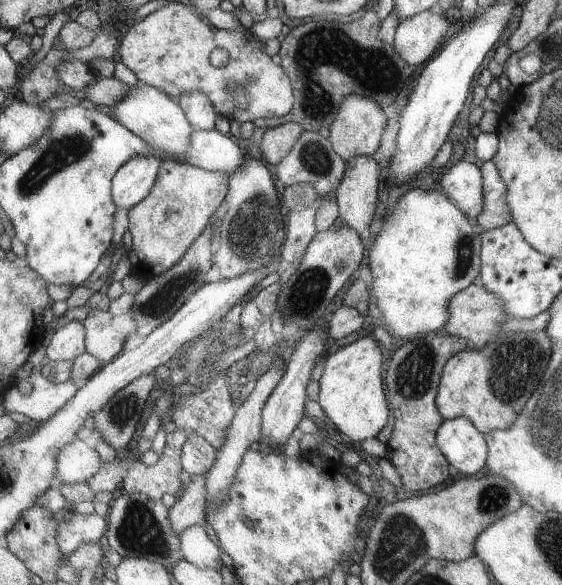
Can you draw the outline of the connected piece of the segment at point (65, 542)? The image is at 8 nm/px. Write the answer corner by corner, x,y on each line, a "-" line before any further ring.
75,515
71,521
63,521
59,525
59,535
57,535
57,543
59,543
59,549
63,551
65,557
71,557
75,551
79,551
81,545
85,543
105,543
105,537
107,537
107,531
109,531
109,521
107,517
103,515

